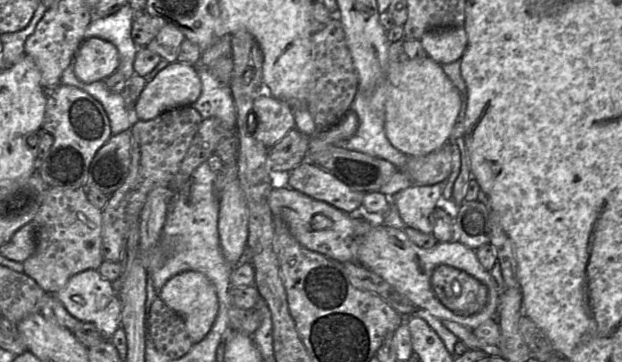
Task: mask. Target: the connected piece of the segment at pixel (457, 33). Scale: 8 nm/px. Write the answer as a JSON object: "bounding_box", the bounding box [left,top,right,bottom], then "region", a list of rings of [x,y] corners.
{"bounding_box":[420,26,468,65],"region":[[[462,26],[429,30],[423,34],[420,42],[427,56],[444,65],[462,58],[467,48],[468,38]]]}

